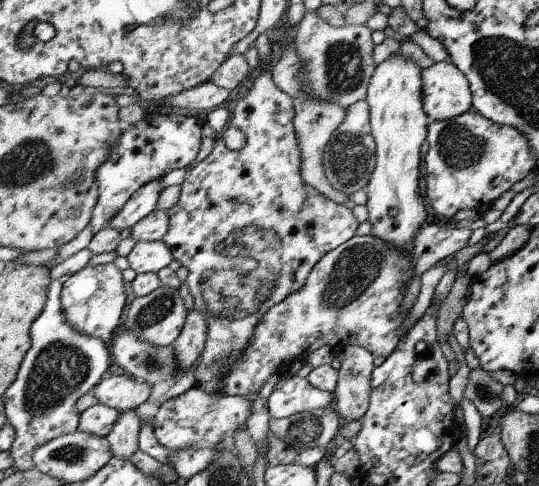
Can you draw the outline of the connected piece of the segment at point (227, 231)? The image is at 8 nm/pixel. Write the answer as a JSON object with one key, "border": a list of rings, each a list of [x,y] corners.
{"border":[[[265,66],[265,74],[260,74],[254,80],[252,89],[248,92],[248,96],[244,96],[242,100],[237,102],[236,108],[231,112],[230,124],[239,128],[246,135],[246,145],[238,151],[231,151],[224,144],[214,145],[214,150],[209,154],[204,155],[200,162],[196,162],[187,172],[187,177],[181,184],[181,193],[178,202],[167,210],[169,218],[169,227],[166,234],[162,237],[162,242],[168,245],[172,251],[174,259],[180,262],[181,266],[188,269],[188,276],[185,283],[188,285],[188,290],[195,300],[195,310],[198,311],[207,322],[208,332],[205,349],[201,354],[201,360],[196,367],[197,386],[205,393],[220,393],[219,387],[224,386],[223,378],[227,365],[240,361],[244,356],[245,349],[249,345],[249,341],[253,337],[255,328],[260,324],[263,316],[273,306],[282,302],[287,296],[293,292],[300,290],[312,268],[316,263],[331,250],[338,248],[347,240],[350,240],[354,235],[358,234],[357,228],[359,223],[352,213],[351,205],[339,205],[332,202],[329,198],[321,195],[313,186],[307,185],[301,175],[301,152],[299,149],[299,142],[296,136],[296,129],[293,123],[295,117],[295,106],[293,105],[293,98],[288,96],[283,90],[280,90],[273,81],[272,73],[269,66]]]}

